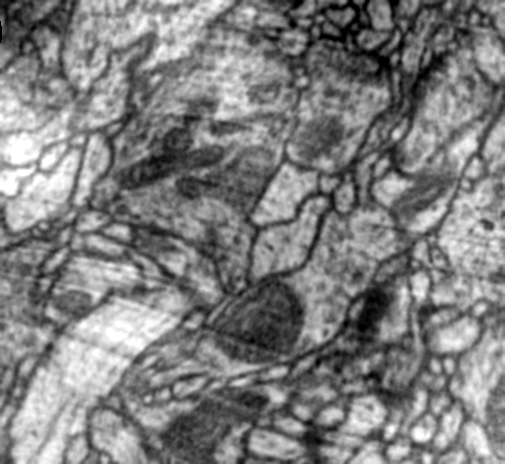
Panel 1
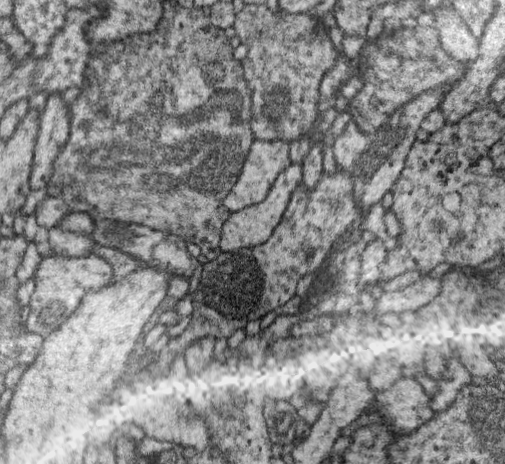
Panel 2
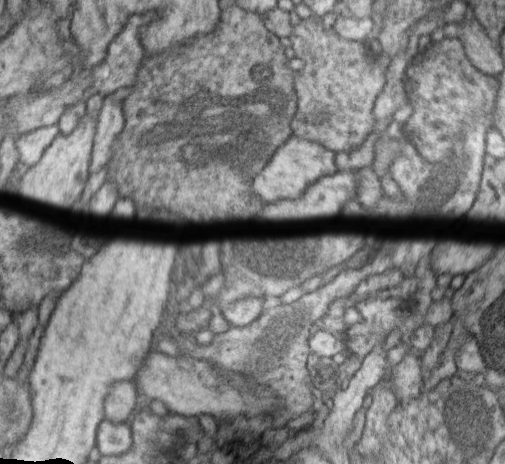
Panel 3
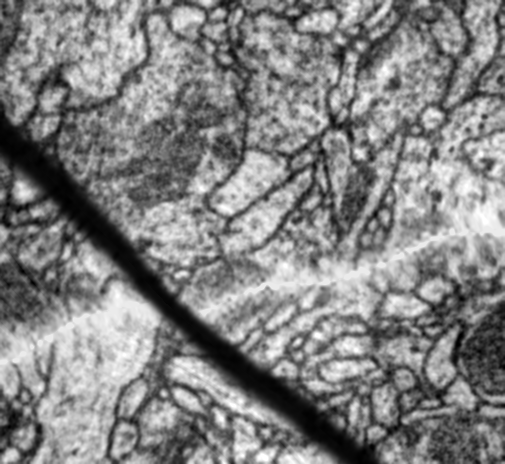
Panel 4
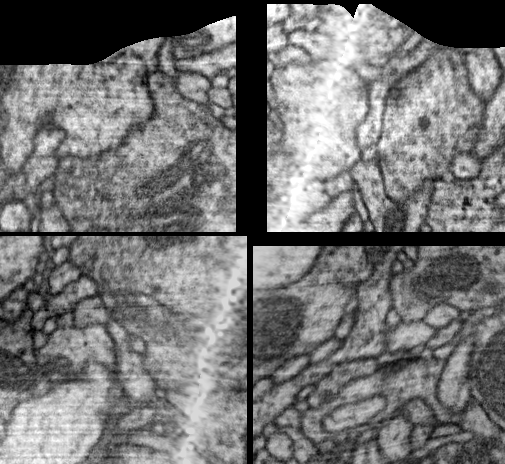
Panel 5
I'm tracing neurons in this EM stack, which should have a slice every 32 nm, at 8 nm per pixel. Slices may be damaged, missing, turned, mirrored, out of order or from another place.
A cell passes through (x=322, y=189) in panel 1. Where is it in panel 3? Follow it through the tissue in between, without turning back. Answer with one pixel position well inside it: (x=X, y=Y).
(x=350, y=162)

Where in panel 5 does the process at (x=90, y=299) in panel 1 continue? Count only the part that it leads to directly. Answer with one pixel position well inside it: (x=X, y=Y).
(x=71, y=348)

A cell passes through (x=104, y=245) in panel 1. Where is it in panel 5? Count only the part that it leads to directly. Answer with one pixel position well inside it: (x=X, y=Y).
(x=91, y=311)

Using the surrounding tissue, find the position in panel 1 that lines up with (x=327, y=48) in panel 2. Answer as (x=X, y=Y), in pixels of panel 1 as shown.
(x=387, y=89)

